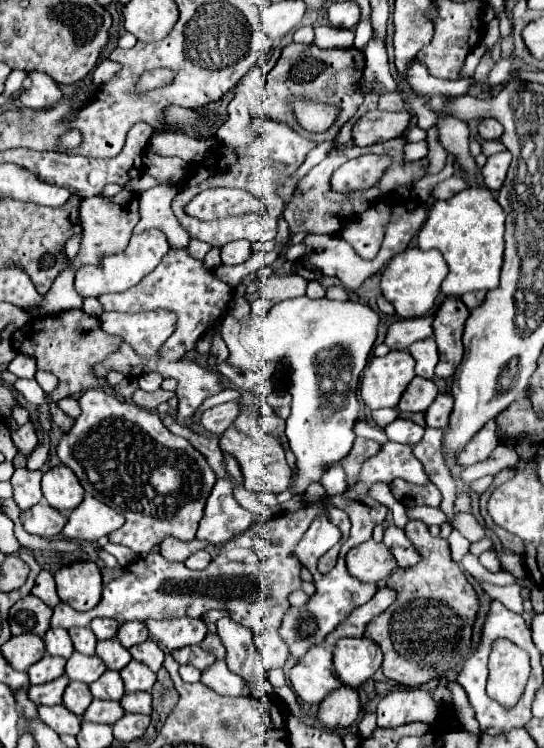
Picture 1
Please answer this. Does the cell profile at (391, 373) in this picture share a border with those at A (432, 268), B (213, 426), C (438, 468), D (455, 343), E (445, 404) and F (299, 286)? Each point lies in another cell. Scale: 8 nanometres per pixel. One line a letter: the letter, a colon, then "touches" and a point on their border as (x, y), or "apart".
A: apart
B: apart
C: apart
D: apart
E: apart
F: apart

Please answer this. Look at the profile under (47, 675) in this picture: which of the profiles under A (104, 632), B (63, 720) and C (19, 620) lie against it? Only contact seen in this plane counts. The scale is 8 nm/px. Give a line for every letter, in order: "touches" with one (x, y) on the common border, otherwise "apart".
A: apart
B: apart
C: apart

